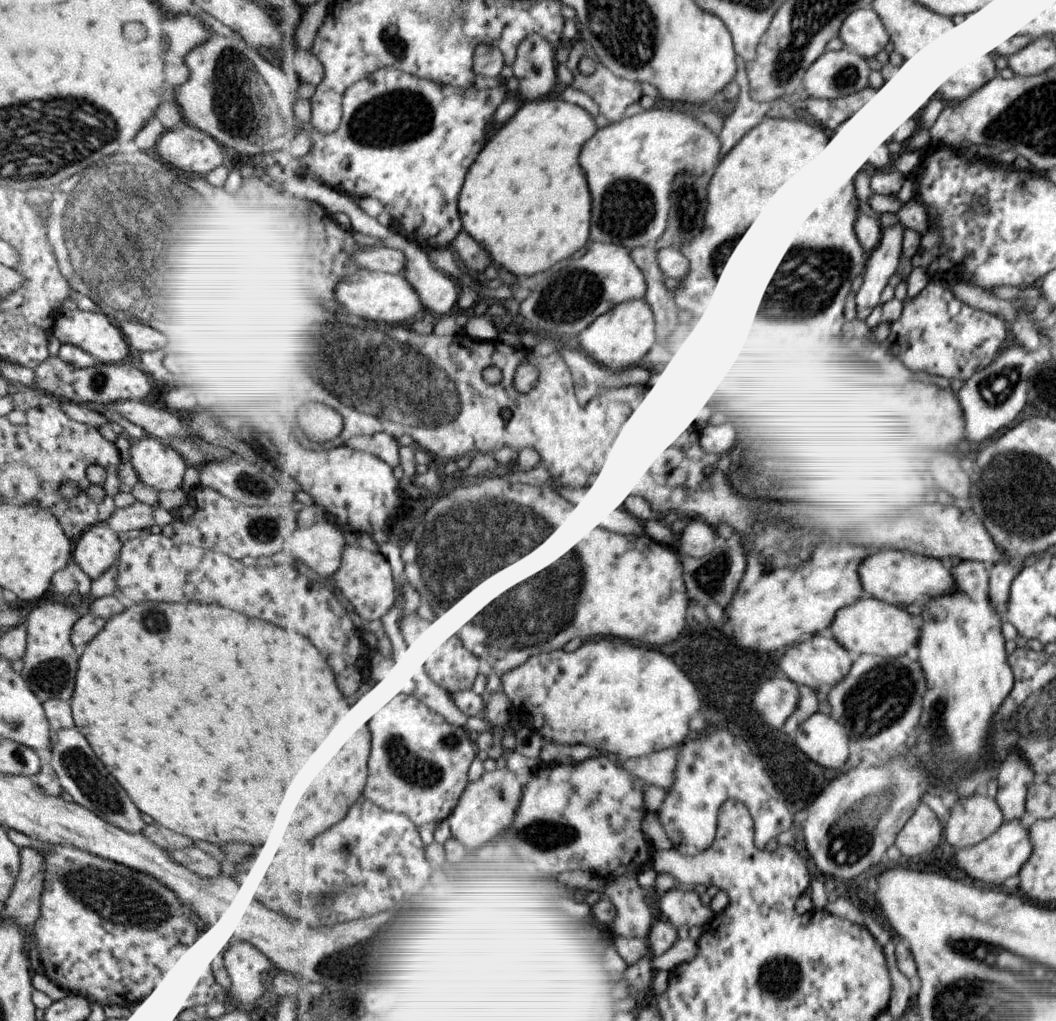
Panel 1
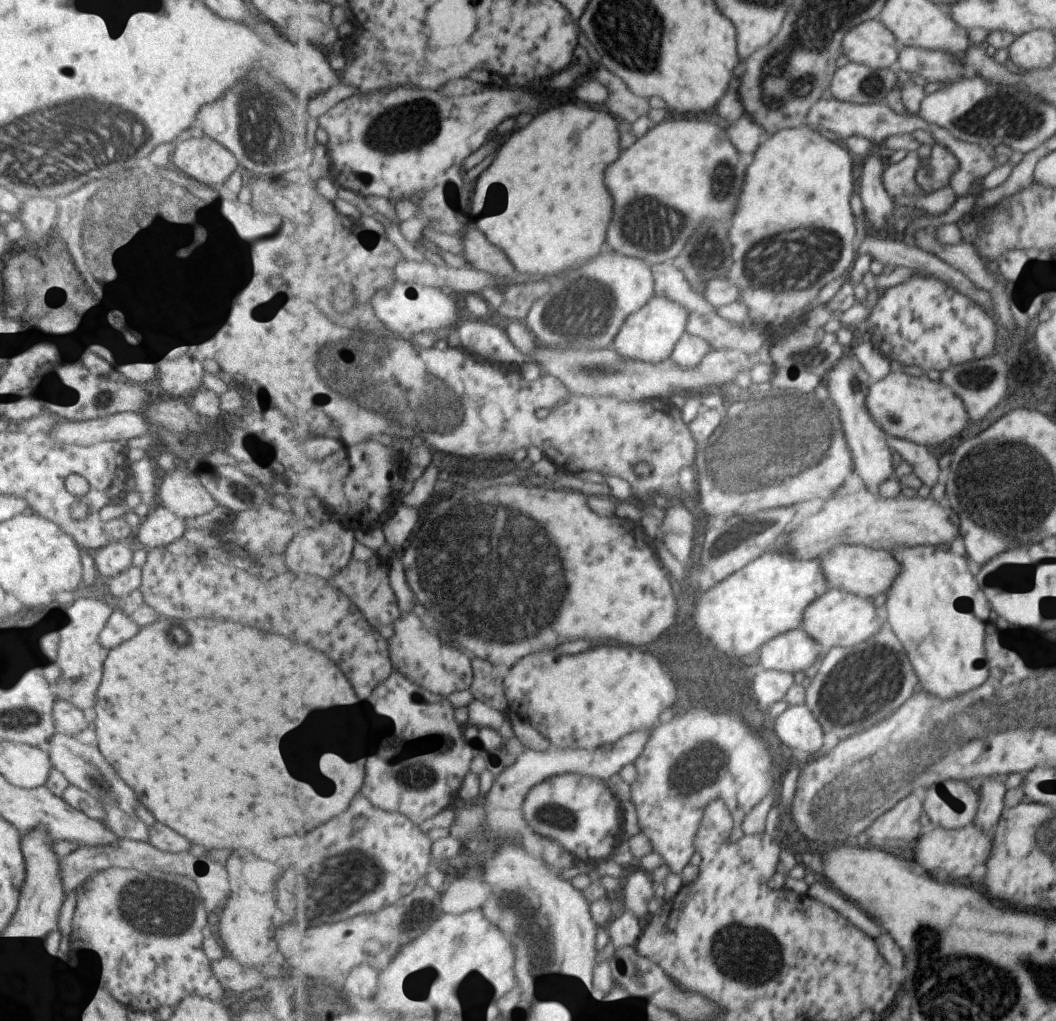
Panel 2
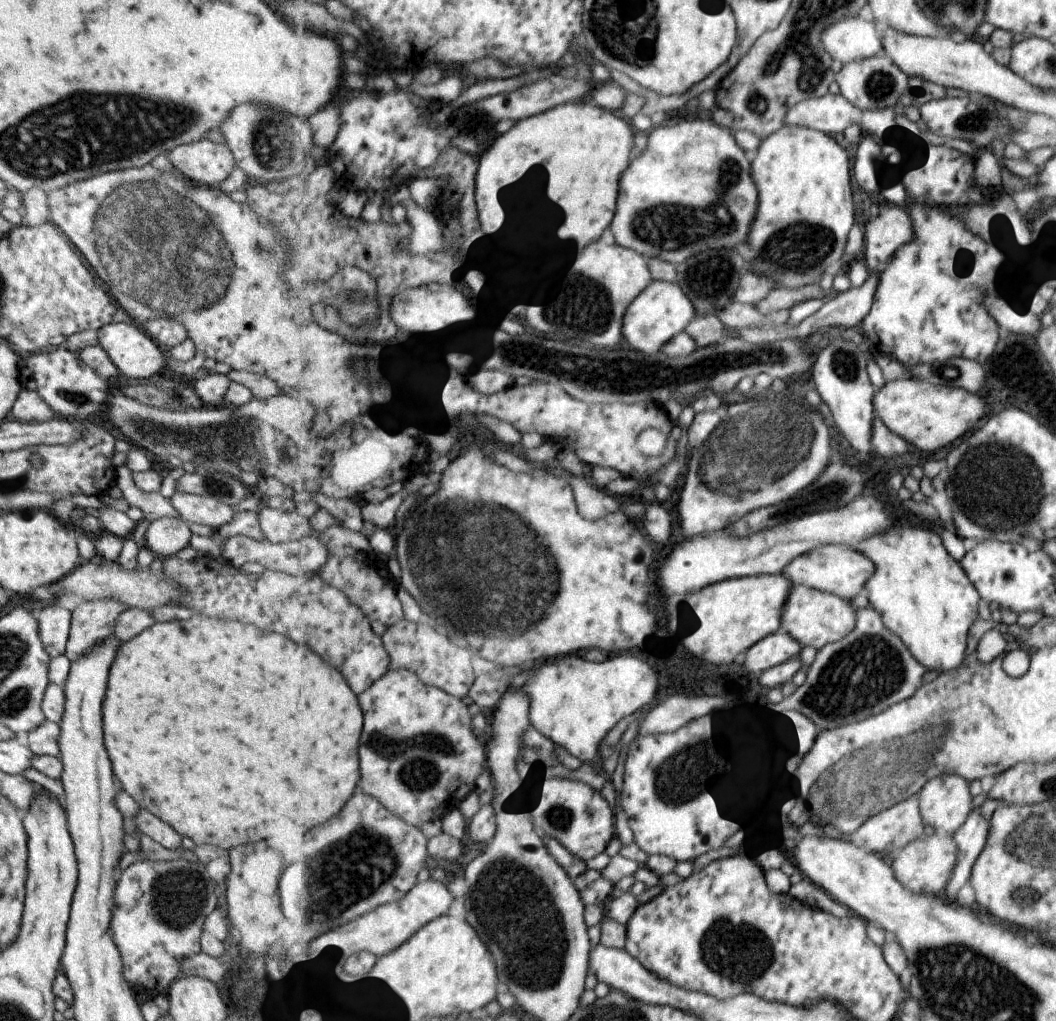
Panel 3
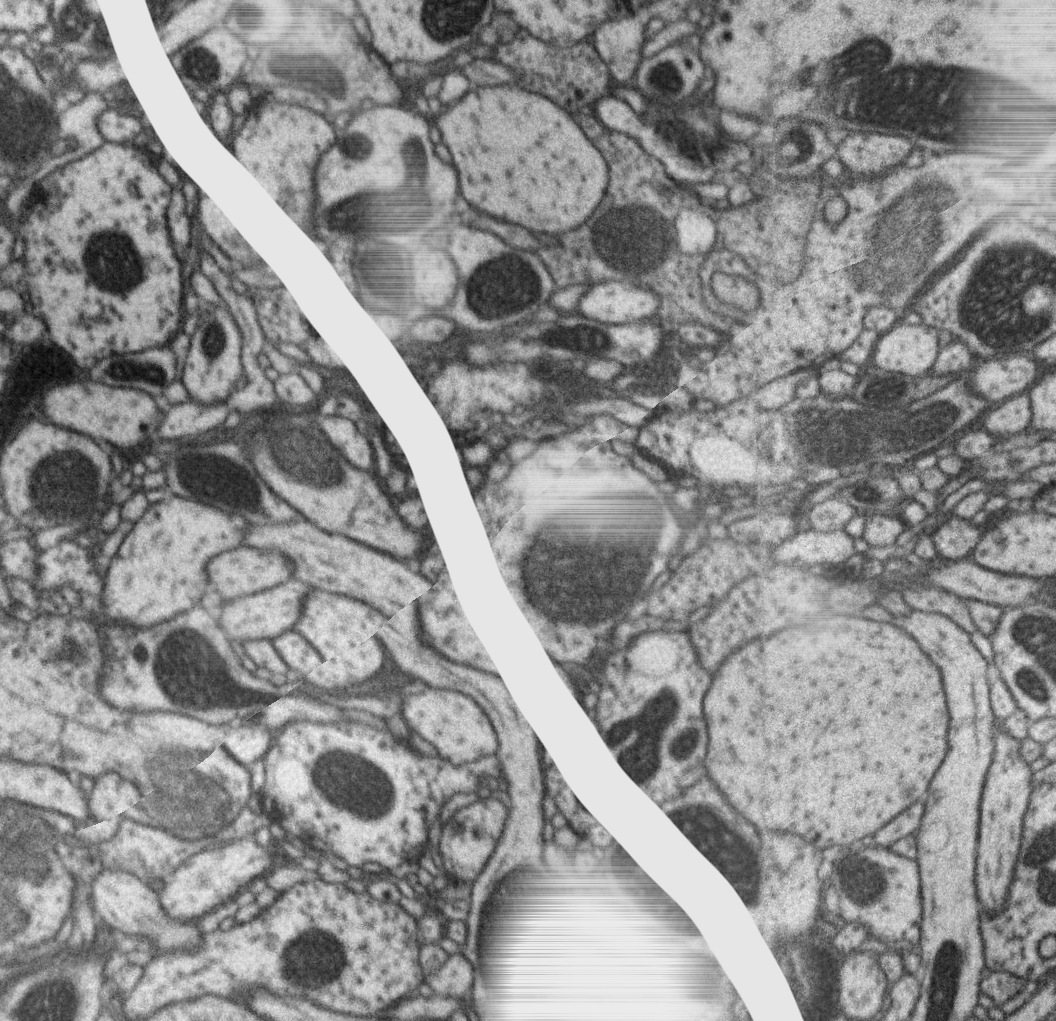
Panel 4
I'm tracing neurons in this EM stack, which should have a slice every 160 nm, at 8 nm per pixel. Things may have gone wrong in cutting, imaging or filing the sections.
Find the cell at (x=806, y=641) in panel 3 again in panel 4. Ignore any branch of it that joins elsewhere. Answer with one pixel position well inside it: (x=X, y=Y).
(x=263, y=616)

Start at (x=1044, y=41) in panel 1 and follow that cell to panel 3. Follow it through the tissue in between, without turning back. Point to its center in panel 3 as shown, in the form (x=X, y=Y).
(x=1038, y=61)

